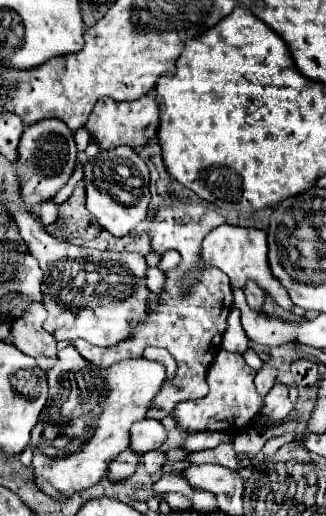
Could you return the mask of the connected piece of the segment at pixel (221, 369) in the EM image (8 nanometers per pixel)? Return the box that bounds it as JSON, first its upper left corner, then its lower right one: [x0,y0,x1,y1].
[171,350,263,432]

